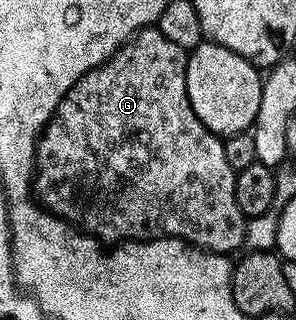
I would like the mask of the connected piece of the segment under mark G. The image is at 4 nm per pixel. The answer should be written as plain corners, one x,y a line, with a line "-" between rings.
148,26
136,32
127,43
122,44
112,56
101,66
85,73
72,88
51,115
51,120
39,134
35,146
35,166
33,169
33,195
42,207
55,216
78,226
84,233
90,234
103,242
130,242
132,240
162,240
174,238
185,240
197,248
205,248
209,252
224,254
238,253
243,239
247,236
248,221
241,214
235,197
236,169
229,166
229,158
223,149
224,141
203,125
201,118
193,114
193,106
189,102
187,89
188,49
177,46
177,42
169,42
165,34
157,26

